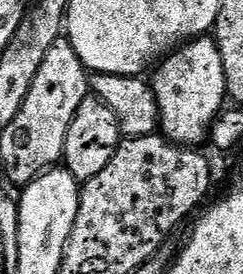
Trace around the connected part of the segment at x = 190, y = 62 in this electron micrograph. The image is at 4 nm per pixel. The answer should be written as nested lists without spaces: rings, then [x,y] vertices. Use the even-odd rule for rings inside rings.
[[[202,36],[178,46],[152,74],[153,95],[161,117],[160,133],[176,145],[200,147],[200,142],[210,137],[213,122],[227,102],[223,60],[219,57],[216,41],[212,37]]]

